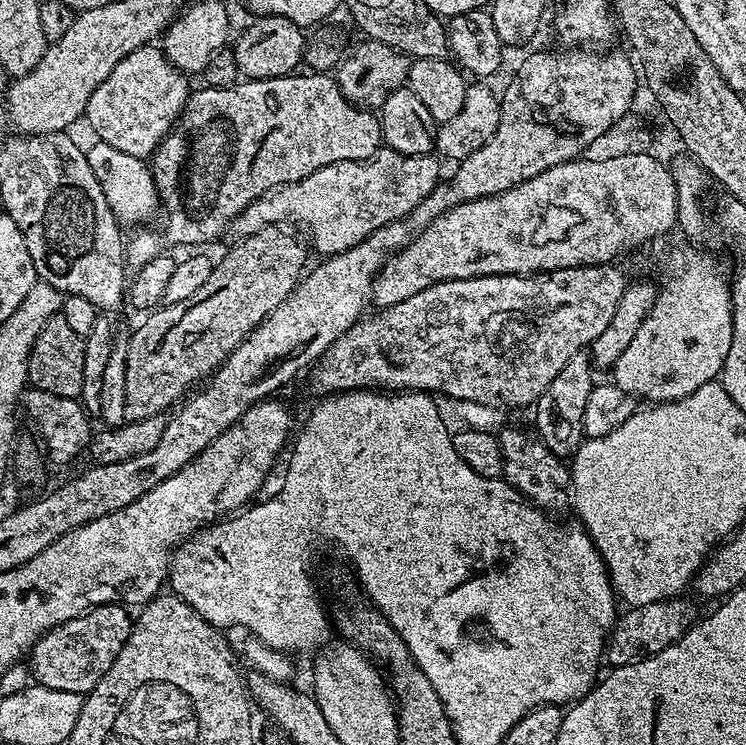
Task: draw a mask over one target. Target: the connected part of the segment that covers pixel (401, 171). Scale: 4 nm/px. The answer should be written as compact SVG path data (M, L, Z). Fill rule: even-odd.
M382 146L370 158L334 162L314 170L298 182L284 184L255 200L246 210L237 214L230 225L233 237L243 238L258 234L258 230L269 226L288 224L299 230L307 239L312 239L311 247L327 258L358 246L370 234L414 210L430 190L440 183L441 161L435 155L411 156Z

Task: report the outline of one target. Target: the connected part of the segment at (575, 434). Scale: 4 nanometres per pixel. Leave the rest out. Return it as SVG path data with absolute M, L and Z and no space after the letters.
M587 351L574 354L566 366L558 373L558 378L546 386L540 399L534 405L536 411L536 428L544 445L549 448L555 456L571 458L580 449L586 437L582 426L582 414L586 414L586 398L590 398L590 390L594 383L594 365Z

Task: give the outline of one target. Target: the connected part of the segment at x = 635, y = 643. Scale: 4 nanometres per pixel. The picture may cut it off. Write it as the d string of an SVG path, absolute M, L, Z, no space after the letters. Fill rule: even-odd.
M669 598L650 602L646 606L629 607L628 613L621 615L612 625L612 631L606 645L606 660L612 668L621 668L627 664L635 664L637 660L645 660L647 656L666 650L676 640L682 639L686 630L698 619L698 611L685 598Z

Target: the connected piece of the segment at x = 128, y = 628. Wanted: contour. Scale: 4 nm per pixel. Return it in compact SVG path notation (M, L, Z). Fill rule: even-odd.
M103 604L82 613L78 618L57 628L51 628L30 653L32 676L37 685L50 690L87 694L99 682L102 674L114 666L118 650L126 646L132 633L133 617L123 604Z

